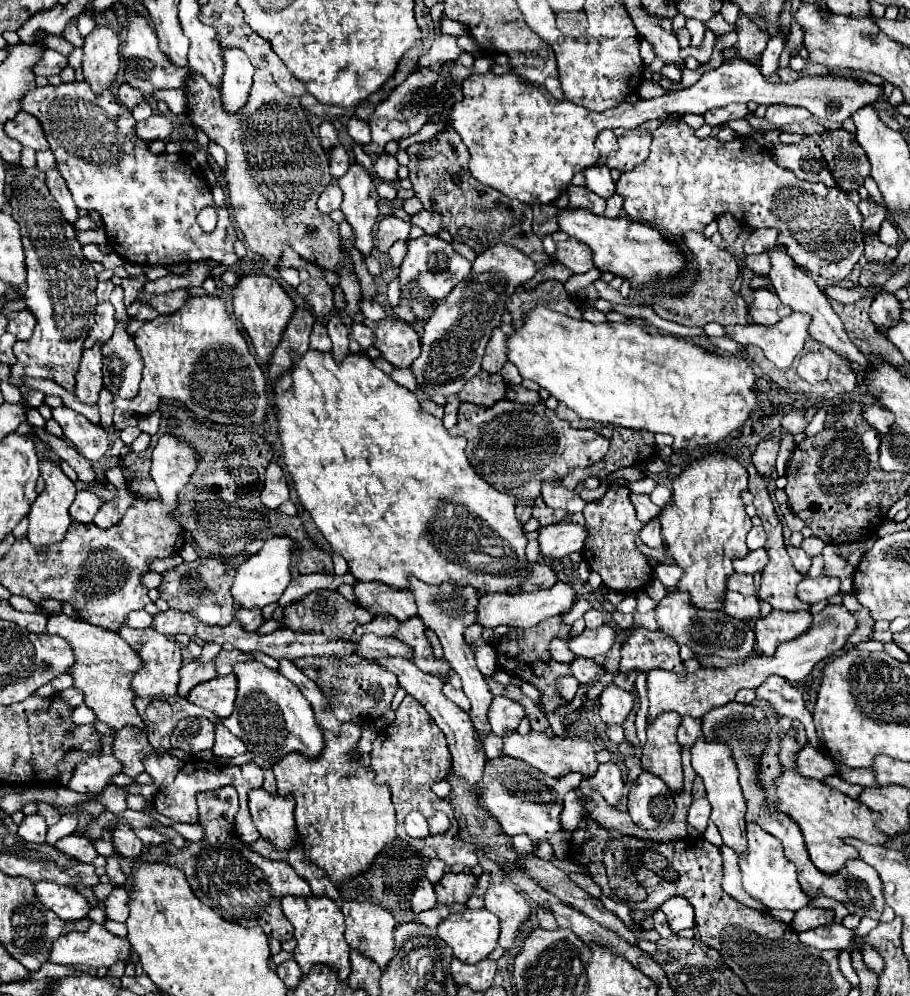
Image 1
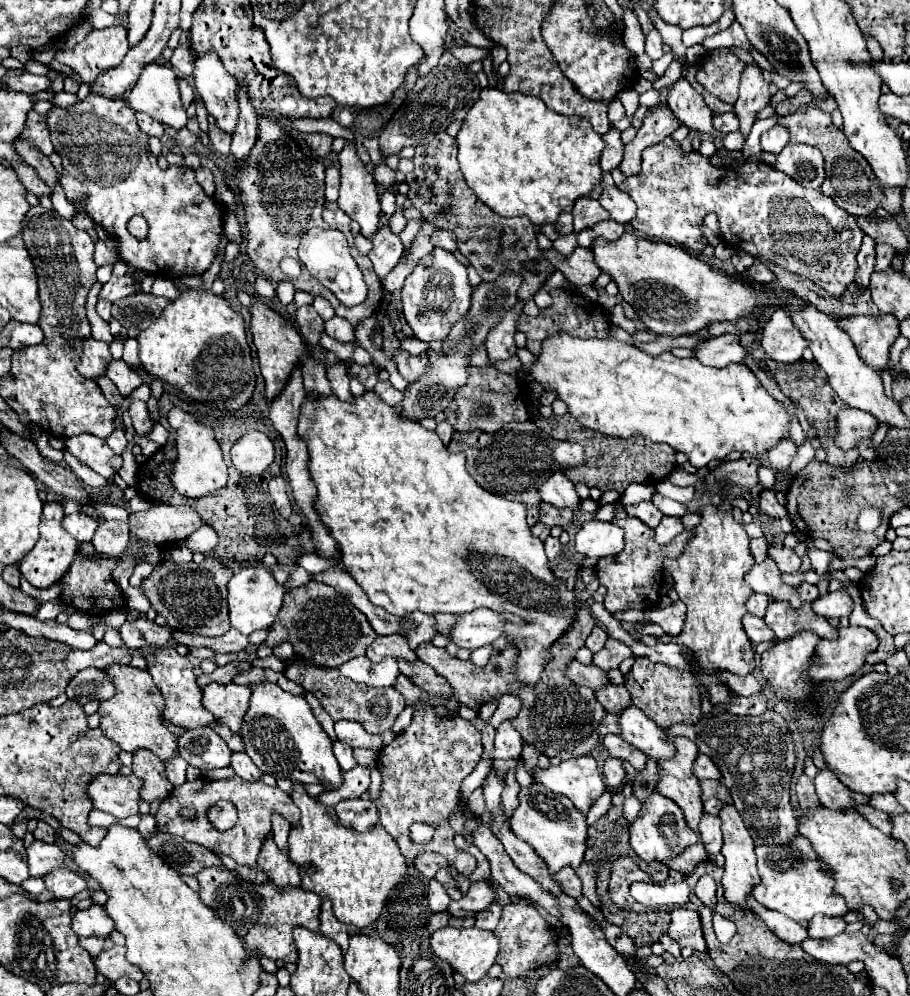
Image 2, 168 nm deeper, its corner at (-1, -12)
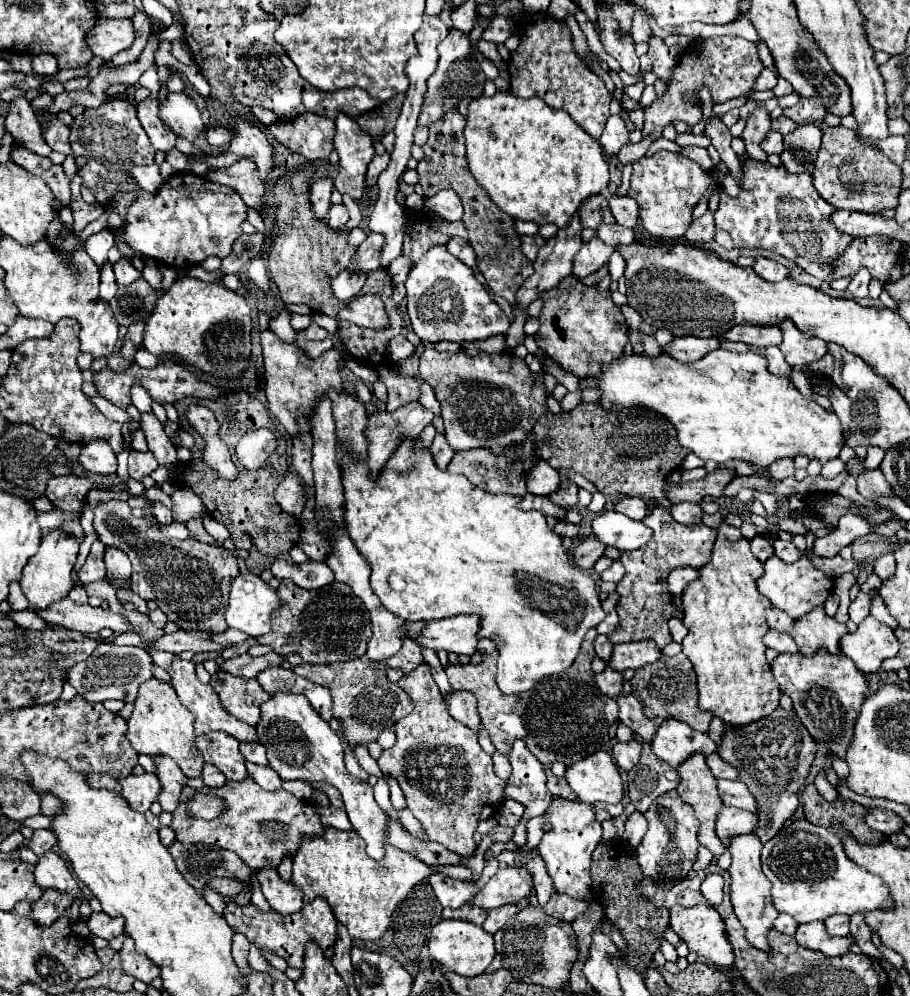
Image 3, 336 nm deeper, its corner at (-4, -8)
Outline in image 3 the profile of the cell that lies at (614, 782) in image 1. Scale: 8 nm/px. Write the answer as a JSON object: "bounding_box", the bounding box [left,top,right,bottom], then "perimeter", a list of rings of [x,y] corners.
{"bounding_box":[611,742,641,772],"perimeter":[[[627,742],[627,744],[615,744],[613,746],[613,752],[611,752],[615,764],[619,770],[625,770],[629,772],[637,762],[639,762],[639,756],[641,756],[641,742]]]}

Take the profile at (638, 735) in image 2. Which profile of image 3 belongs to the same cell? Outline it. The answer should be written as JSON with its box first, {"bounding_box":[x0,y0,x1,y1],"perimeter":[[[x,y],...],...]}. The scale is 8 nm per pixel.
{"bounding_box":[651,720,715,768],"perimeter":[[[663,720],[663,724],[657,726],[655,738],[651,740],[651,750],[655,756],[677,768],[683,760],[687,760],[693,752],[711,754],[715,752],[715,742],[687,724],[679,720]]]}

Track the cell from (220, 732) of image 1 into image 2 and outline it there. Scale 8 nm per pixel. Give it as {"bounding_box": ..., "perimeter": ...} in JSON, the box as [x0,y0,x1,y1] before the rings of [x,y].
{"bounding_box":[232,752,264,780],"perimeter":[[[244,752],[232,754],[232,768],[244,780],[262,780],[262,776],[264,776],[264,772]]]}

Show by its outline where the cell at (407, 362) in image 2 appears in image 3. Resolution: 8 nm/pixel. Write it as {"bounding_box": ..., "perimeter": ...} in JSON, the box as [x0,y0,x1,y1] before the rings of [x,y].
{"bounding_box":[419,348,545,452],"perimeter":[[[427,348],[421,356],[419,376],[435,390],[445,420],[445,436],[455,452],[471,448],[491,448],[501,452],[509,444],[519,444],[545,408],[543,376],[533,374],[525,360],[511,352],[465,356],[461,352],[437,352]]]}

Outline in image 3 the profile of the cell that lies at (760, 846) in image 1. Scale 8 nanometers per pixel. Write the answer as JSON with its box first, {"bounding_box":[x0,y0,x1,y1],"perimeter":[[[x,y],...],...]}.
{"bounding_box":[761,820,891,924],"perimeter":[[[807,820],[789,822],[775,838],[771,838],[761,850],[761,864],[765,876],[773,884],[773,906],[777,912],[791,914],[799,924],[825,920],[833,914],[851,916],[855,912],[863,914],[875,908],[891,908],[885,882],[851,862],[837,836]]]}

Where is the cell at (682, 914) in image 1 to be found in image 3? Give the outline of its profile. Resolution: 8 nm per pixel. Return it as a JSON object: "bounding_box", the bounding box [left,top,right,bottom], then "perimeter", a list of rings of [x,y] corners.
{"bounding_box":[671,906,733,966],"perimeter":[[[673,906],[671,928],[691,952],[697,952],[699,956],[705,956],[721,966],[733,964],[733,950],[727,942],[723,920],[713,906]]]}

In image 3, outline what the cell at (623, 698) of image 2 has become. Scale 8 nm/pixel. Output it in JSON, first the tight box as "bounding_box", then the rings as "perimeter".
{"bounding_box":[615,694,655,742],"perimeter":[[[621,694],[619,698],[615,698],[615,702],[619,704],[619,720],[635,734],[639,734],[645,742],[651,742],[651,736],[655,734],[655,724],[643,714],[639,700],[633,694]]]}

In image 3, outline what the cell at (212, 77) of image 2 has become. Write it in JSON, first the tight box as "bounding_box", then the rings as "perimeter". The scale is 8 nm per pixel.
{"bounding_box":[207,112,273,180],"perimeter":[[[233,112],[231,122],[233,122],[233,132],[235,132],[235,136],[229,144],[231,152],[209,156],[207,164],[214,168],[229,167],[237,158],[251,156],[261,172],[261,180],[265,180],[267,170],[273,166],[273,160],[271,160],[273,146],[269,144],[267,136],[255,124],[249,124],[241,114]]]}

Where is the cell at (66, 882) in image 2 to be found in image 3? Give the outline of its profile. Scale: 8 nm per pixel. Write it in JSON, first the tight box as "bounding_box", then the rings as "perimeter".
{"bounding_box":[31,888,73,926],"perimeter":[[[45,888],[43,896],[33,904],[31,920],[35,920],[41,926],[53,924],[65,908],[69,908],[73,902],[73,896],[67,896],[65,892],[55,892],[55,888]]]}

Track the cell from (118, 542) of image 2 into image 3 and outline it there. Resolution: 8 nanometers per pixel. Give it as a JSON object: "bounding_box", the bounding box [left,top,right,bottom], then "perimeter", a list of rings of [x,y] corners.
{"bounding_box":[105,546,131,588],"perimeter":[[[107,546],[107,550],[105,550],[105,566],[107,566],[107,574],[115,580],[113,586],[115,588],[125,586],[121,580],[131,576],[131,562],[129,562],[127,554],[123,550],[119,550],[119,548]]]}

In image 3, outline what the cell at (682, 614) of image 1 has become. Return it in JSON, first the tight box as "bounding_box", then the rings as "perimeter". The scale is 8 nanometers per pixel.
{"bounding_box":[669,618,688,643],"perimeter":[[[671,618],[669,620],[669,630],[673,634],[673,641],[677,643],[681,643],[683,638],[688,634],[687,628],[683,626],[683,622],[679,618]]]}

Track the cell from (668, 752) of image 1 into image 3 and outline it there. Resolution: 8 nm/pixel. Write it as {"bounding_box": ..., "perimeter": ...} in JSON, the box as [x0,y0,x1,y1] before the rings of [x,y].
{"bounding_box":[677,752,725,856],"perimeter":[[[695,752],[695,756],[689,756],[677,770],[681,778],[677,794],[695,810],[695,818],[699,820],[699,844],[709,848],[715,856],[723,854],[725,846],[715,834],[715,818],[723,804],[717,794],[715,776],[705,764],[705,756],[701,752]]]}

